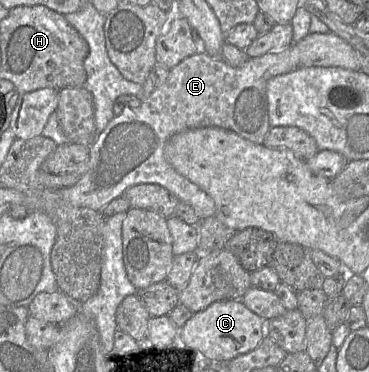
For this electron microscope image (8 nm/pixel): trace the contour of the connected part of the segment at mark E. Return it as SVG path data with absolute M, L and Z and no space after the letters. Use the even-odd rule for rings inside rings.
M293 45L284 50L271 50L260 57L248 58L239 67L232 67L221 58L211 57L203 51L186 57L169 69L166 81L154 88L139 107L126 110L108 122L104 130L98 133L90 145L89 167L86 173L75 185L58 189L58 192L73 206L101 211L109 202L122 196L133 185L158 184L171 192L179 201L191 205L201 220L214 215L213 199L196 184L179 174L165 159L166 142L176 133L187 129L219 127L233 131L255 144L263 144L271 128L266 94L267 83L271 78L289 73L298 67L299 57L297 51L293 50Z

